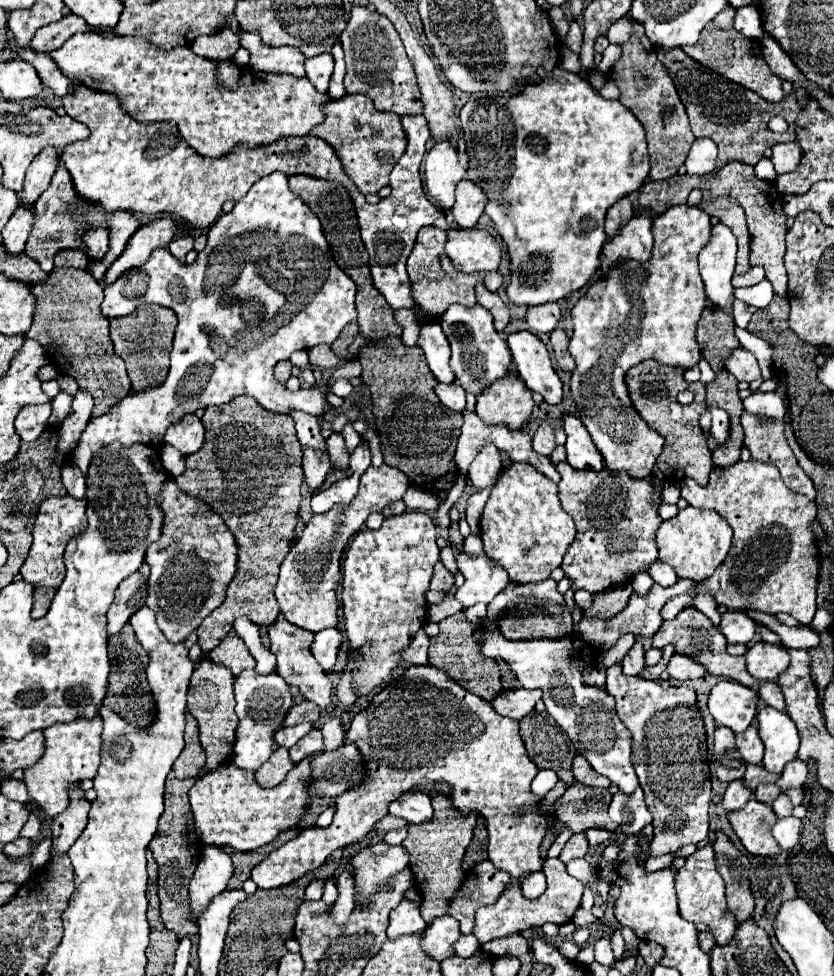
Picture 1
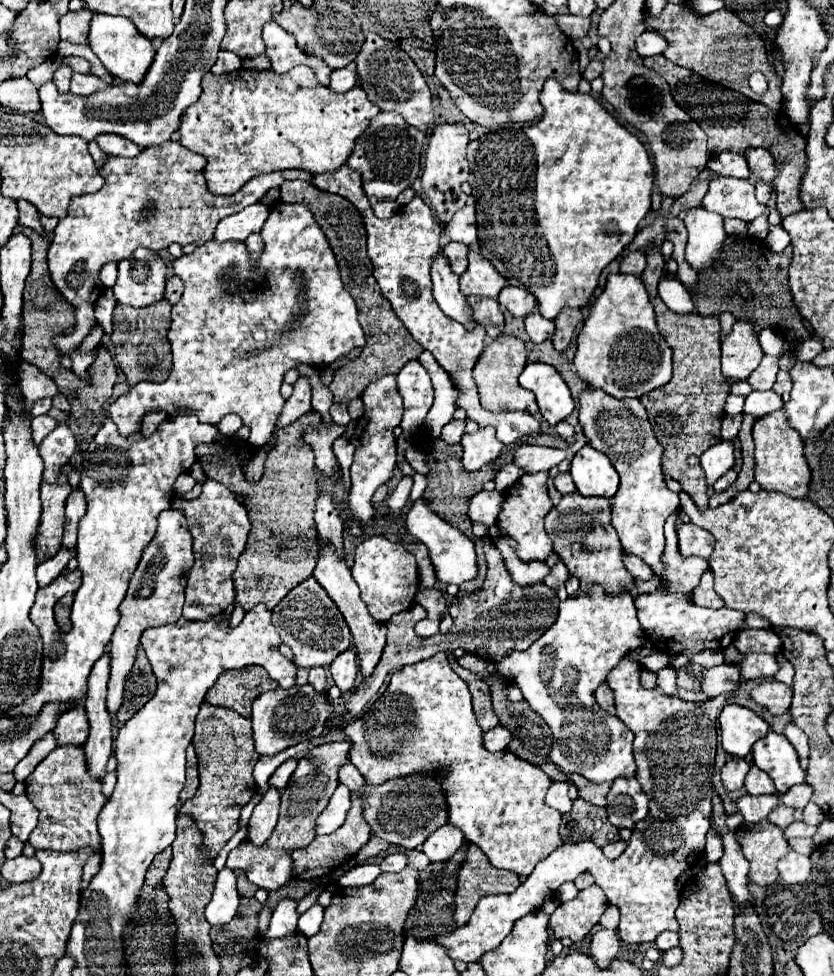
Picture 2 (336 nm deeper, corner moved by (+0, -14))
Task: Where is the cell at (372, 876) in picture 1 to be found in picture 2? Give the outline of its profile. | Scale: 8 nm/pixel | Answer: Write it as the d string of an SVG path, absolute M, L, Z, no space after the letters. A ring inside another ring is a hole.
M412 849L406 855L408 855L408 867L416 867L418 871L424 871L430 865L430 859L420 849Z

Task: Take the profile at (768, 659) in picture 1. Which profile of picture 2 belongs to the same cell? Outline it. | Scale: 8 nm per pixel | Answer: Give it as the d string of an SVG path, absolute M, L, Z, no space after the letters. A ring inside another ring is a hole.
M766 679L752 691L752 699L766 707L772 715L784 715L792 703L792 689L776 679Z

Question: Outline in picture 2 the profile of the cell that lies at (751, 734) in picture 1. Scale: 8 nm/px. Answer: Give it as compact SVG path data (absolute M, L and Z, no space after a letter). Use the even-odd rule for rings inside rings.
M756 765L750 767L746 781L744 781L744 787L750 795L774 795L776 793L774 781L762 769L758 769Z

